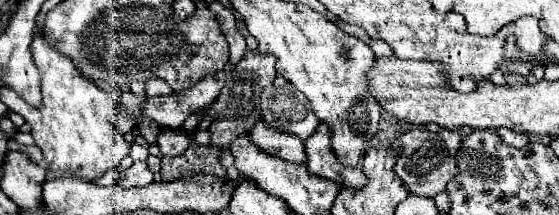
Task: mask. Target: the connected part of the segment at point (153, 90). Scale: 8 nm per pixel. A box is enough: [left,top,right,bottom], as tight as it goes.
[146,78,172,96]

